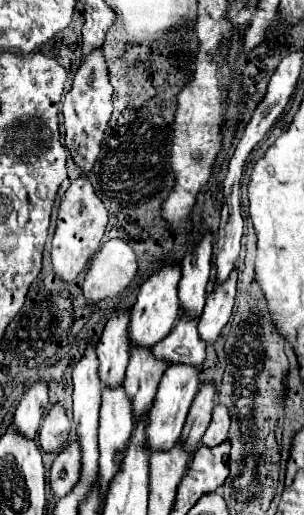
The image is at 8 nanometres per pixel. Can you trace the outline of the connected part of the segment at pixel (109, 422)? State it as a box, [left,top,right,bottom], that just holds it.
[98,386,134,494]

